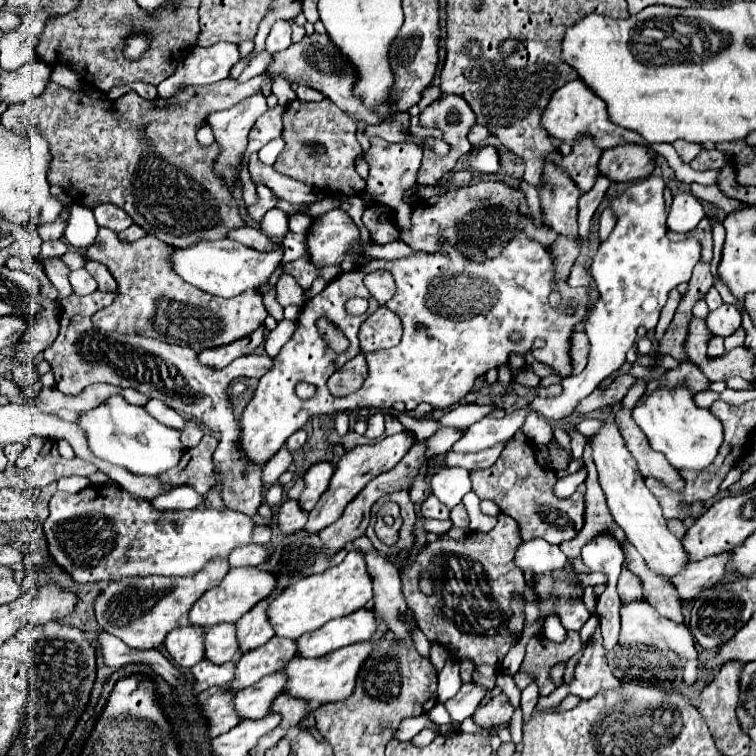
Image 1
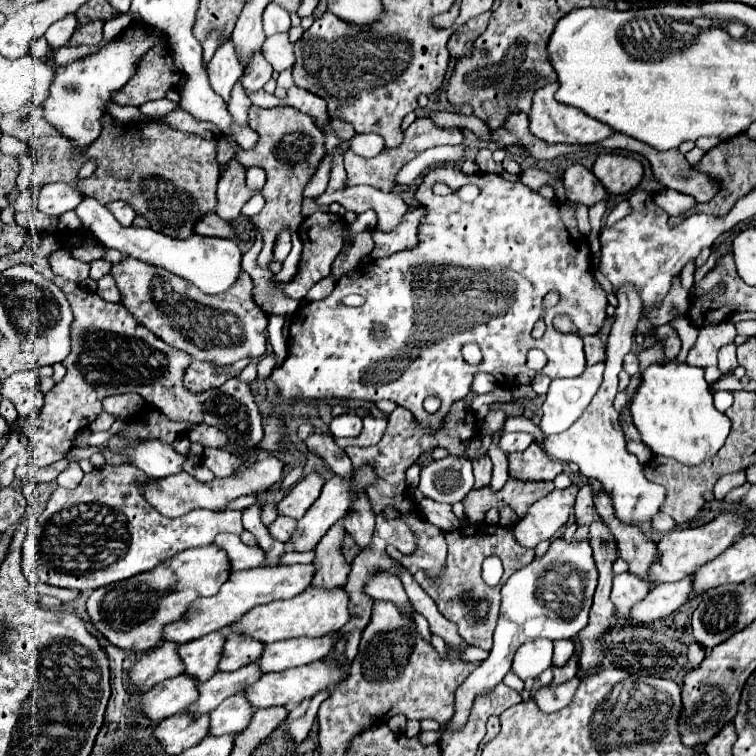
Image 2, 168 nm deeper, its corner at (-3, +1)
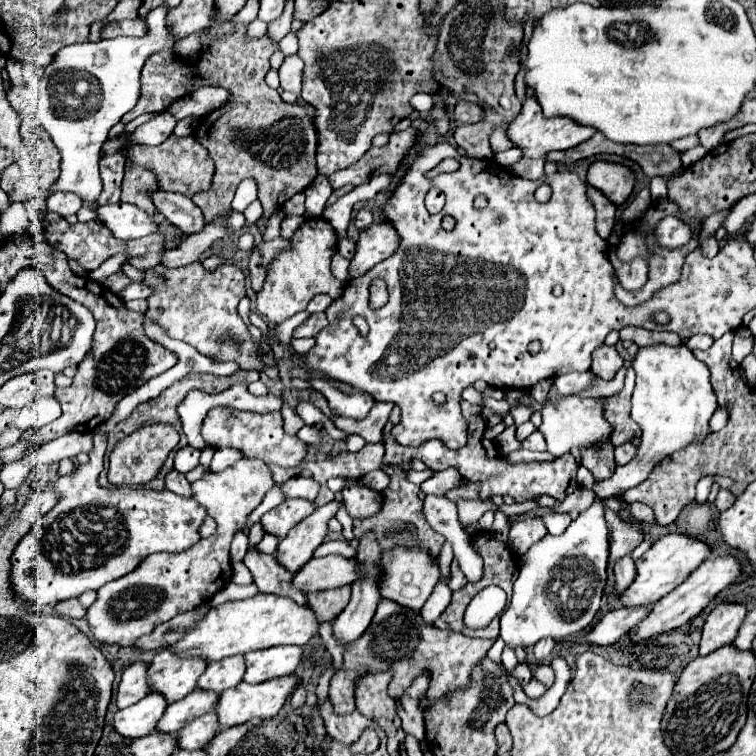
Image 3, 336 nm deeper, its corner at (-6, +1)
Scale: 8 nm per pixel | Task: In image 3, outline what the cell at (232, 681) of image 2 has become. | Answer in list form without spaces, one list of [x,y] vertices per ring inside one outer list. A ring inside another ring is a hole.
[[[193,690],[183,700],[175,702],[175,704],[171,704],[167,708],[167,712],[161,716],[161,720],[159,720],[159,724],[157,724],[155,730],[165,732],[165,734],[179,732],[179,728],[183,728],[185,724],[189,724],[191,720],[195,720],[195,718],[211,712],[215,700],[217,700],[215,692]]]

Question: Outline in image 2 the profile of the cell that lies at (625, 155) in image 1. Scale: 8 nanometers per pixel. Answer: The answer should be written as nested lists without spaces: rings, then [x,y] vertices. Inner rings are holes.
[[[600,154],[592,172],[608,194],[626,194],[636,188],[644,176],[642,164],[636,158],[622,154]]]

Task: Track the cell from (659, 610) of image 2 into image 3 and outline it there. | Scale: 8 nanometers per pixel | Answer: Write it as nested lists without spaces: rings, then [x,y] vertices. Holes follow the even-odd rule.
[[[649,606],[641,608],[619,608],[607,612],[587,634],[587,642],[595,646],[611,646],[621,636],[625,636],[631,626],[635,626],[641,618],[645,618],[649,612]]]

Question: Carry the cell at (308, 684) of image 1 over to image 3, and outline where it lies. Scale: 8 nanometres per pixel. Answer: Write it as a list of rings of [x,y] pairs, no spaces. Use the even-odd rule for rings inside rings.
[[[281,676],[275,680],[267,680],[261,684],[237,684],[235,688],[229,688],[227,692],[219,694],[219,700],[213,708],[213,712],[217,714],[217,720],[221,724],[221,728],[229,728],[229,726],[237,726],[237,724],[247,724],[247,722],[261,722],[267,718],[273,718],[279,708],[285,704],[285,698],[297,688],[297,676]]]

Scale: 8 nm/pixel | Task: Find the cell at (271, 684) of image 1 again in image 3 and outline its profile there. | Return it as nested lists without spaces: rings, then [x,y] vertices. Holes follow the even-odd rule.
[[[209,712],[205,716],[199,716],[175,734],[177,748],[179,750],[199,750],[215,736],[217,730],[219,730],[219,722],[215,714]]]

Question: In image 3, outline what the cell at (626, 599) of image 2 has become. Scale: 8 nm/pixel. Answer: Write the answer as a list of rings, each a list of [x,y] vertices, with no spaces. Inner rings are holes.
[[[629,554],[619,558],[619,562],[615,562],[615,566],[613,566],[613,574],[615,574],[615,590],[623,592],[635,578],[633,558]]]

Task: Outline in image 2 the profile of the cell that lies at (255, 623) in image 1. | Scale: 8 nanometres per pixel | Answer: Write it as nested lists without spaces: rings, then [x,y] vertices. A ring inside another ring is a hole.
[[[230,632],[224,644],[224,656],[218,670],[234,672],[250,662],[256,662],[262,650],[264,644],[260,644],[258,640],[252,640],[250,636],[236,636],[236,632]]]

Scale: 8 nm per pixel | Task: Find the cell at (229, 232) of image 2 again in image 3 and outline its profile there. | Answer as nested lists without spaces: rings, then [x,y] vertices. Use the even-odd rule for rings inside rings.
[[[155,190],[151,200],[155,204],[155,210],[163,214],[183,234],[195,234],[203,230],[203,214],[195,204],[191,204],[187,196],[165,192],[165,190]]]

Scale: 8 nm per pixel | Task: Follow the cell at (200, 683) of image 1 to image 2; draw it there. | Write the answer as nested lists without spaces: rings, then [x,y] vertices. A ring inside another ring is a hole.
[[[180,674],[156,684],[156,688],[150,688],[142,698],[142,710],[154,724],[158,724],[168,716],[184,712],[188,704],[194,704],[196,692],[198,680]]]

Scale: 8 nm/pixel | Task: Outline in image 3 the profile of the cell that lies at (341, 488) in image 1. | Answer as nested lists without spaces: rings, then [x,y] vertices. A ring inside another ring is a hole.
[[[337,500],[329,502],[317,508],[295,528],[291,528],[291,532],[279,540],[279,548],[275,552],[279,564],[283,564],[291,574],[299,572],[299,568],[303,568],[303,564],[307,564],[307,560],[313,558],[315,548],[321,546],[327,534],[327,522],[335,516],[337,508],[339,508]]]

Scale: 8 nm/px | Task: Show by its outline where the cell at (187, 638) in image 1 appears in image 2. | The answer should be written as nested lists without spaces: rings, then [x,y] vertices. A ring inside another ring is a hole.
[[[164,642],[150,652],[146,652],[132,668],[130,682],[140,690],[150,690],[154,684],[174,678],[184,672],[184,664],[180,664],[180,656],[176,656],[176,648],[180,644]]]

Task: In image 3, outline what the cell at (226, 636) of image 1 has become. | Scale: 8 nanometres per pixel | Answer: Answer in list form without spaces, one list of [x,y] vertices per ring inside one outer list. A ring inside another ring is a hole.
[[[163,648],[147,668],[147,684],[151,684],[151,692],[161,694],[167,704],[173,704],[197,688],[197,678],[205,668],[205,660],[181,658]]]

